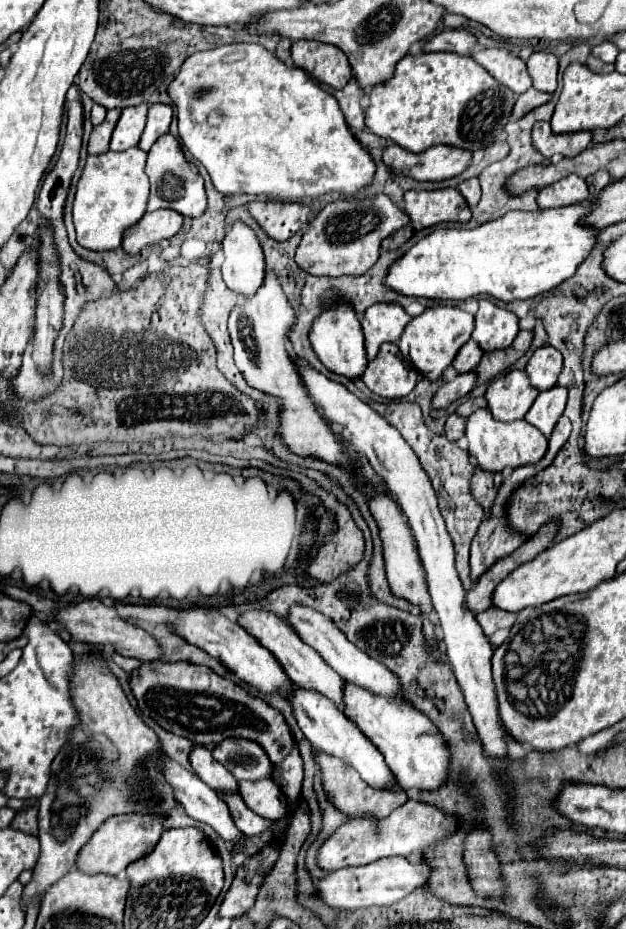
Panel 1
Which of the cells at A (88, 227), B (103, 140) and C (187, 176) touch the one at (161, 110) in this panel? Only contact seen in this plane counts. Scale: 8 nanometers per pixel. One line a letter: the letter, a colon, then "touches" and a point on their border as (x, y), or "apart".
A: touches (142, 149)
B: apart
C: touches (157, 138)

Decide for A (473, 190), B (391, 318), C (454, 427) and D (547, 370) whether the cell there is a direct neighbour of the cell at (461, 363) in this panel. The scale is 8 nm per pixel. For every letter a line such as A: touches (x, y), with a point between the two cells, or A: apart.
A: apart
B: apart
C: apart
D: apart

